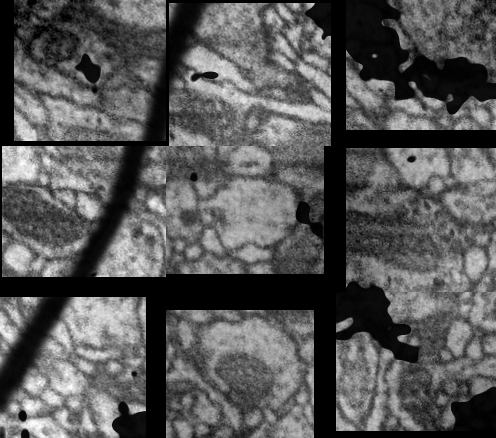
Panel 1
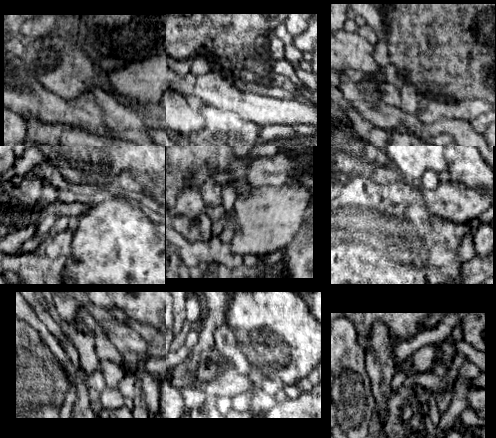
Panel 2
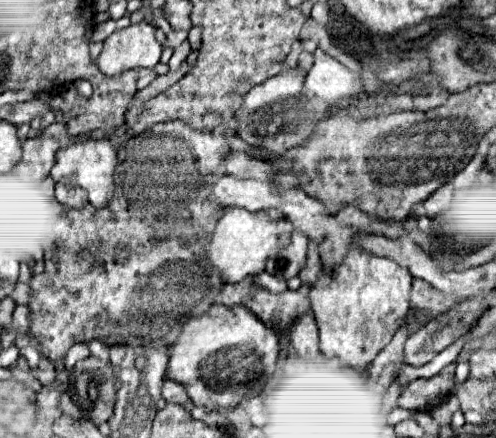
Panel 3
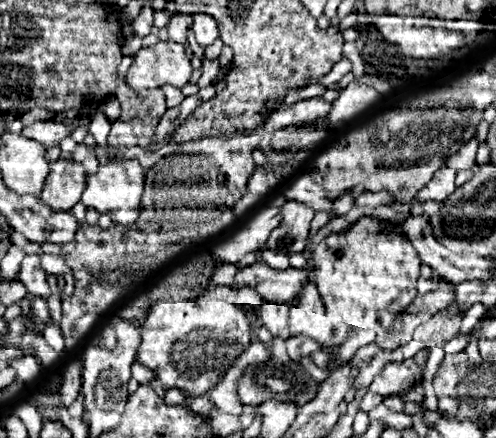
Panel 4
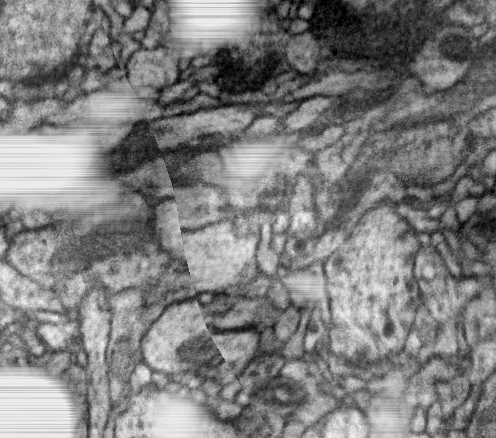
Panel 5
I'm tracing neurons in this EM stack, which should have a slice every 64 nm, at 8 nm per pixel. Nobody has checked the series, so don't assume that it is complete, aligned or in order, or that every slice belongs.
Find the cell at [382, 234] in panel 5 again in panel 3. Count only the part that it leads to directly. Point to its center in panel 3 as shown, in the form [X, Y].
[358, 309]

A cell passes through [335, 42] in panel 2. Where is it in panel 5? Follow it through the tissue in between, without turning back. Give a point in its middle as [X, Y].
[157, 68]

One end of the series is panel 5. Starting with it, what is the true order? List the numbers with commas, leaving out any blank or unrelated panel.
5, 2, 1, 4, 3

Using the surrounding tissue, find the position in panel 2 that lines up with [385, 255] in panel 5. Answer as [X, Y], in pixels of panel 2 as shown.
[110, 237]

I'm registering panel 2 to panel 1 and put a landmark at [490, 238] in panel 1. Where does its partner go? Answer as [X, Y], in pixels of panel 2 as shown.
[479, 233]

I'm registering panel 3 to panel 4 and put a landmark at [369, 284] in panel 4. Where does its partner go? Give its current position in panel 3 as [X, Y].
[363, 300]

